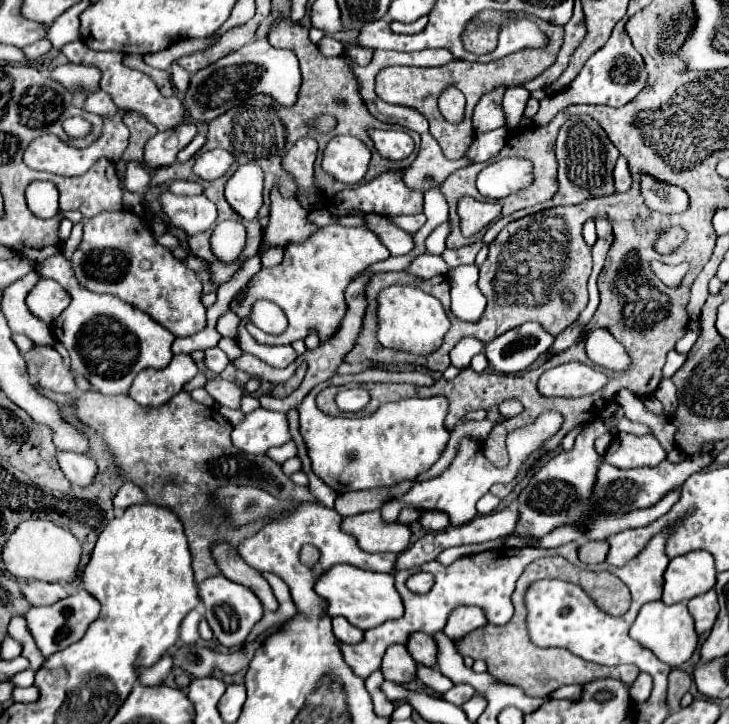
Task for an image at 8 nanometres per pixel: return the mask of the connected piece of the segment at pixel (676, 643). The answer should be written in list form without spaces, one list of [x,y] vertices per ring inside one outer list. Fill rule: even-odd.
[[[661,599],[659,601],[651,601],[645,603],[629,631],[629,635],[639,641],[643,647],[651,649],[663,663],[677,667],[681,663],[685,663],[695,647],[697,647],[697,633],[695,633],[695,625],[693,625],[693,617],[687,611],[687,607],[683,603],[677,605],[665,605]]]

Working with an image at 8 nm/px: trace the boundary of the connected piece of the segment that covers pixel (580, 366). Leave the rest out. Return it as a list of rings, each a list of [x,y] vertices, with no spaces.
[[[561,361],[561,365],[541,375],[539,391],[545,397],[583,397],[599,391],[605,383],[607,383],[607,377],[601,371],[595,371],[593,367],[579,361]]]

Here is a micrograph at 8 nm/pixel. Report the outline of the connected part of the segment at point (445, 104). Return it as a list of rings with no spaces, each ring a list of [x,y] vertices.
[[[447,87],[447,91],[443,91],[443,95],[439,97],[439,111],[445,115],[447,121],[459,123],[465,111],[463,93],[457,87]]]

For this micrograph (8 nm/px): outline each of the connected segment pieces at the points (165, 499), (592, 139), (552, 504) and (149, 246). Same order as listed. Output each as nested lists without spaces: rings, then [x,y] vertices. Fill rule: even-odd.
[[[95,389],[83,391],[75,397],[73,403],[75,417],[95,429],[113,455],[115,467],[123,481],[131,481],[147,495],[149,503],[171,509],[183,523],[185,535],[189,541],[189,551],[193,557],[193,573],[195,581],[221,575],[217,563],[211,555],[211,547],[215,541],[227,541],[231,547],[239,547],[239,543],[253,536],[261,527],[253,523],[251,527],[229,527],[223,519],[221,511],[209,503],[209,493],[221,485],[237,483],[237,485],[253,485],[259,489],[267,489],[271,495],[279,499],[295,499],[295,501],[315,501],[307,487],[297,487],[283,475],[281,465],[273,463],[265,455],[247,455],[231,445],[231,423],[213,407],[205,407],[191,399],[189,393],[181,391],[171,401],[167,401],[159,409],[147,409],[137,405],[131,397],[117,395],[105,397]],[[221,523],[227,533],[225,539],[215,537],[215,527]]]
[[[579,115],[579,117],[571,117],[563,123],[563,127],[559,129],[557,135],[555,155],[558,162],[558,189],[557,193],[553,195],[553,199],[545,201],[545,203],[539,203],[535,207],[529,207],[529,209],[521,209],[509,217],[501,217],[497,219],[485,233],[483,237],[483,243],[489,245],[497,233],[511,221],[515,219],[521,219],[525,215],[531,215],[535,211],[541,211],[541,209],[549,209],[549,207],[557,207],[557,205],[575,205],[575,203],[583,203],[591,197],[599,197],[599,195],[611,195],[615,193],[613,189],[613,167],[615,167],[615,159],[619,157],[619,151],[615,149],[615,145],[609,141],[607,133],[601,129],[601,125],[587,117],[587,115]],[[595,171],[597,171],[597,187],[595,187]]]
[[[600,419],[591,421],[577,437],[573,449],[557,453],[553,459],[547,461],[527,483],[527,487],[519,493],[517,503],[519,503],[519,525],[515,527],[515,535],[523,537],[543,537],[551,529],[563,525],[563,523],[573,523],[583,517],[587,517],[587,511],[591,511],[591,489],[595,483],[595,473],[597,473],[597,461],[599,455],[595,451],[594,442],[599,435],[608,431]]]
[[[129,211],[101,213],[83,219],[83,241],[71,255],[71,267],[81,287],[95,293],[111,293],[139,307],[175,337],[189,337],[205,329],[205,307],[201,303],[201,281],[181,265],[169,249],[157,245],[143,221]]]

